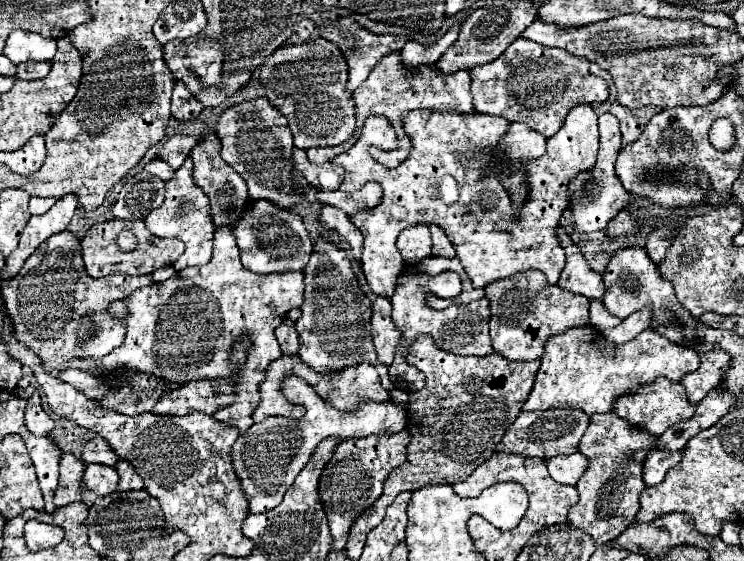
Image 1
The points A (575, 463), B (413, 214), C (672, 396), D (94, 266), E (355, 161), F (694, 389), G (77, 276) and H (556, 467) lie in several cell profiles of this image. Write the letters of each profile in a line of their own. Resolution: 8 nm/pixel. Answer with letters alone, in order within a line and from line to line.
A H
B E
C
D
F
G

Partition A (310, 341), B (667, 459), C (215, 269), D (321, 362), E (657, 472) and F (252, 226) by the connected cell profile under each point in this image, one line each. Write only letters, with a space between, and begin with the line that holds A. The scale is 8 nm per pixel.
A D
B E
C
F

